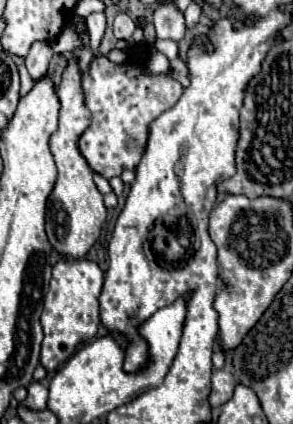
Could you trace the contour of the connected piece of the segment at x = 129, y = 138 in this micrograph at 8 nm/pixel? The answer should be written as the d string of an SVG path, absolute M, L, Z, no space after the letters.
M135 47L135 59L127 59L123 65L113 65L107 57L97 55L83 75L85 105L91 111L93 121L81 135L79 149L89 167L105 179L121 175L123 169L135 169L147 141L149 123L171 109L183 93L181 83L169 75L149 75L143 69L143 59L145 47Z

